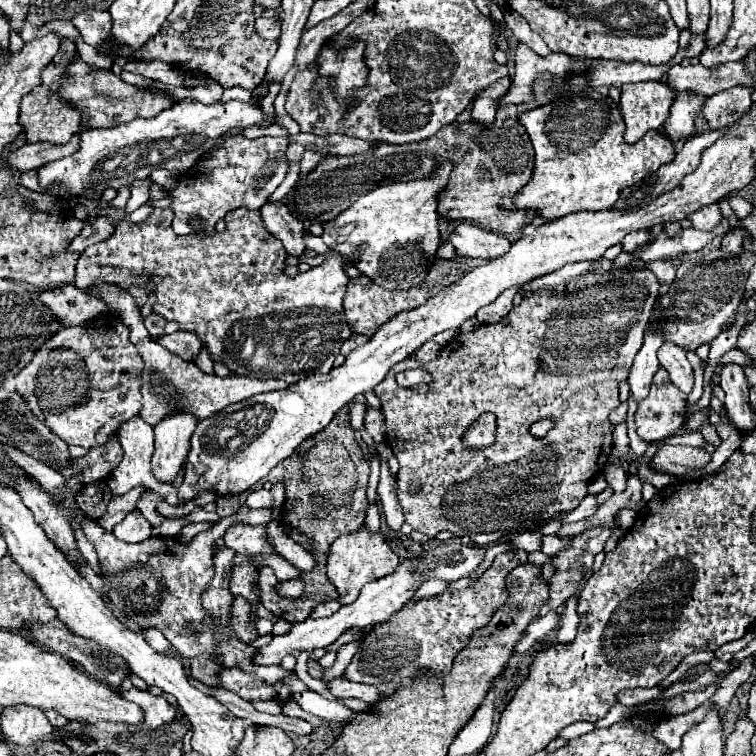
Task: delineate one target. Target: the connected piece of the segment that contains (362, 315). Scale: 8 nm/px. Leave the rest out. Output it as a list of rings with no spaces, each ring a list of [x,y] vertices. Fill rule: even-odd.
[[[356,276],[348,284],[348,290],[344,296],[344,314],[346,314],[346,320],[348,320],[352,332],[358,332],[364,336],[374,336],[374,332],[378,332],[378,328],[384,322],[388,322],[392,316],[396,316],[400,310],[424,304],[430,298],[430,292],[434,292],[434,288],[426,288],[426,286],[412,286],[408,290],[398,290],[398,288],[386,290],[386,288],[374,284],[374,280],[370,280],[368,276]]]

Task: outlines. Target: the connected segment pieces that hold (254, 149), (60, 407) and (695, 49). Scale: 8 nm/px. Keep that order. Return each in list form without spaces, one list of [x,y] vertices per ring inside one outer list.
[[[242,134],[228,136],[224,146],[200,158],[188,172],[178,176],[176,188],[170,192],[174,198],[174,232],[184,236],[212,236],[214,224],[224,218],[228,210],[234,210],[236,204],[250,204],[252,210],[258,210],[286,176],[286,146],[286,138],[260,136],[258,140],[248,140]]]
[[[108,312],[108,314],[102,314],[100,318],[92,320],[90,324],[64,328],[64,330],[60,330],[58,334],[54,334],[52,338],[48,338],[46,344],[44,344],[44,348],[40,348],[40,350],[34,354],[34,358],[16,374],[16,390],[24,396],[24,400],[26,400],[28,406],[30,406],[30,410],[32,410],[46,426],[50,426],[50,430],[52,430],[56,436],[60,436],[64,442],[76,444],[76,446],[84,446],[84,448],[96,448],[96,446],[106,444],[106,440],[110,440],[110,436],[114,436],[124,422],[128,422],[130,418],[134,418],[134,416],[140,412],[140,406],[142,406],[142,402],[140,402],[140,400],[142,400],[140,384],[142,384],[142,382],[138,380],[138,376],[142,376],[142,356],[138,356],[136,346],[130,342],[130,330],[128,330],[128,326],[122,324],[122,320],[120,320],[116,314],[110,314],[110,312]]]
[[[698,36],[698,38],[690,38],[690,46],[688,50],[678,50],[678,56],[674,56],[674,62],[682,62],[684,58],[694,58],[694,56],[700,56],[700,52],[704,50],[704,36]]]

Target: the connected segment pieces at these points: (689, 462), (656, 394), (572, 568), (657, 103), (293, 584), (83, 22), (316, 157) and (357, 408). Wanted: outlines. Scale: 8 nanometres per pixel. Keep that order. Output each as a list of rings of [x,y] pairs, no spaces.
[[[660,446],[652,456],[648,468],[660,474],[684,474],[698,466],[704,466],[710,460],[710,454],[702,448],[690,446]]]
[[[658,368],[650,386],[650,394],[646,400],[638,402],[638,410],[634,414],[636,434],[646,442],[662,440],[674,434],[684,424],[684,418],[686,394],[672,384],[664,368]]]
[[[592,528],[572,538],[572,546],[568,550],[562,550],[556,554],[552,564],[556,566],[556,574],[550,578],[550,598],[542,606],[540,616],[548,614],[550,610],[556,610],[566,598],[570,598],[578,582],[582,578],[582,570],[592,566],[592,560],[598,552],[602,552],[604,542],[608,540],[610,530],[608,528]]]
[[[664,82],[624,84],[620,110],[626,122],[626,142],[638,142],[648,130],[662,128],[676,92]]]
[[[288,580],[288,582],[280,582],[278,584],[278,592],[284,598],[298,598],[302,596],[302,580]]]
[[[86,8],[82,12],[76,12],[72,18],[72,24],[80,30],[82,38],[86,44],[100,48],[110,40],[110,14],[96,10],[96,8]]]
[[[304,152],[304,158],[302,158],[302,172],[300,172],[300,176],[306,176],[306,172],[312,172],[320,160],[322,160],[322,156],[320,156],[318,152]]]
[[[350,402],[350,421],[351,426],[355,432],[362,432],[365,430],[364,418],[366,414],[366,406],[358,404],[357,402]]]

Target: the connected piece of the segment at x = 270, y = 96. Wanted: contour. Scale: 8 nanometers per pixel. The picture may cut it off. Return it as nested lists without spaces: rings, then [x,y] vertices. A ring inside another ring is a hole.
[[[272,84],[268,94],[261,101],[262,109],[266,119],[271,119],[274,116],[274,101],[280,92],[280,84]]]

